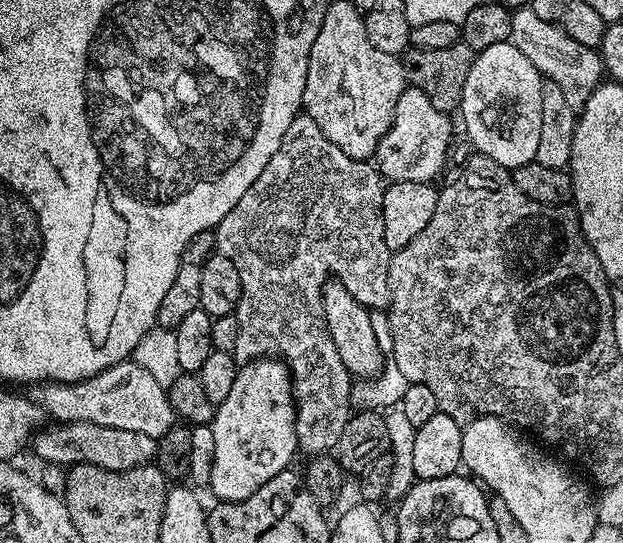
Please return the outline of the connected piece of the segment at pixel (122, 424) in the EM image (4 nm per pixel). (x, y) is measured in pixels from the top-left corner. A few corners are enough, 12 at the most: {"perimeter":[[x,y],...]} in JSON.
{"perimeter":[[122,360],[76,384],[29,396],[57,422],[176,427],[167,389]]}

